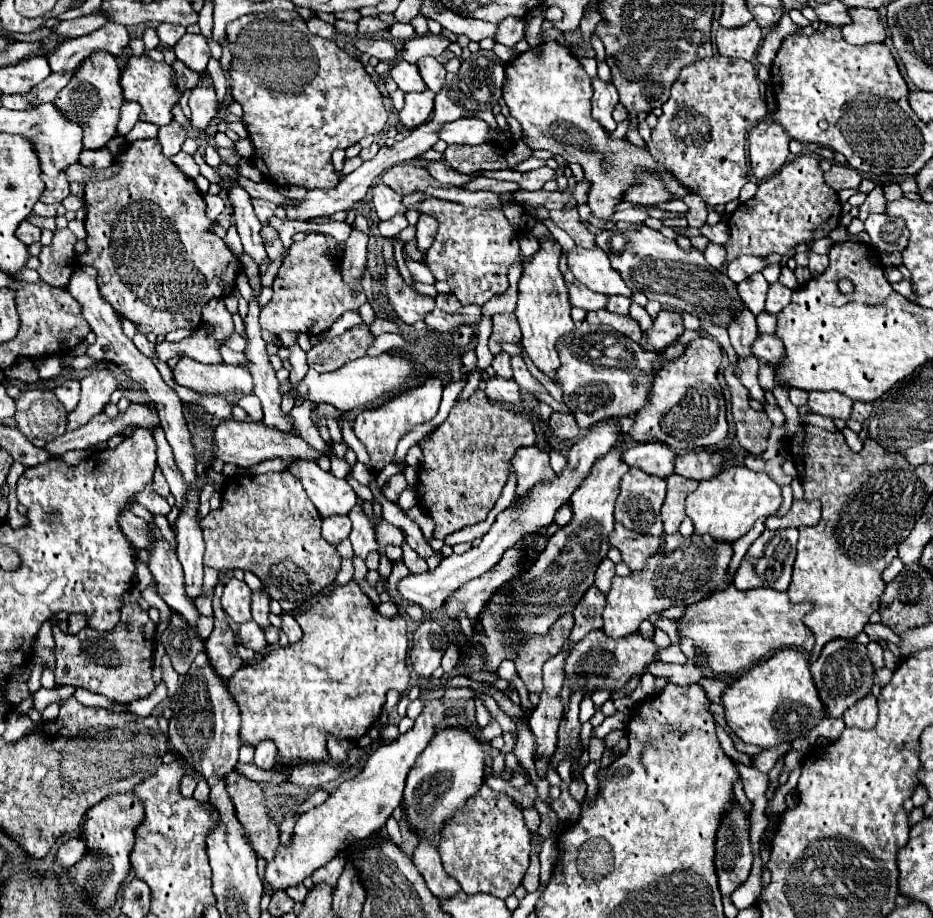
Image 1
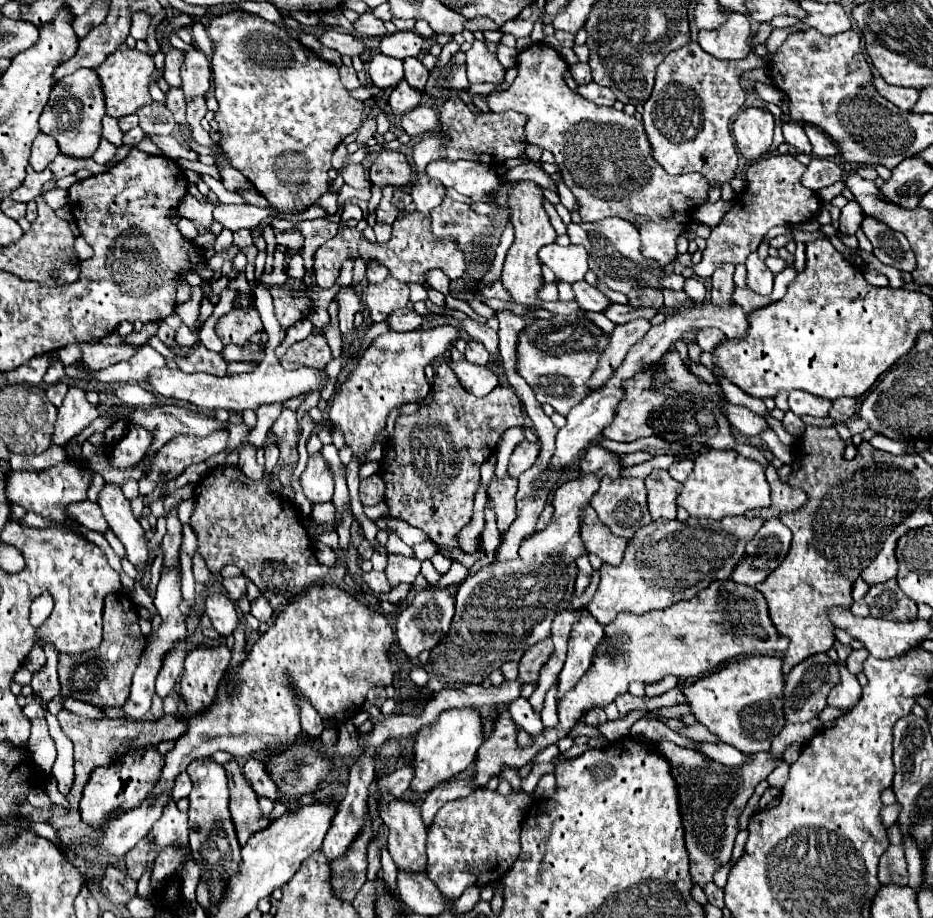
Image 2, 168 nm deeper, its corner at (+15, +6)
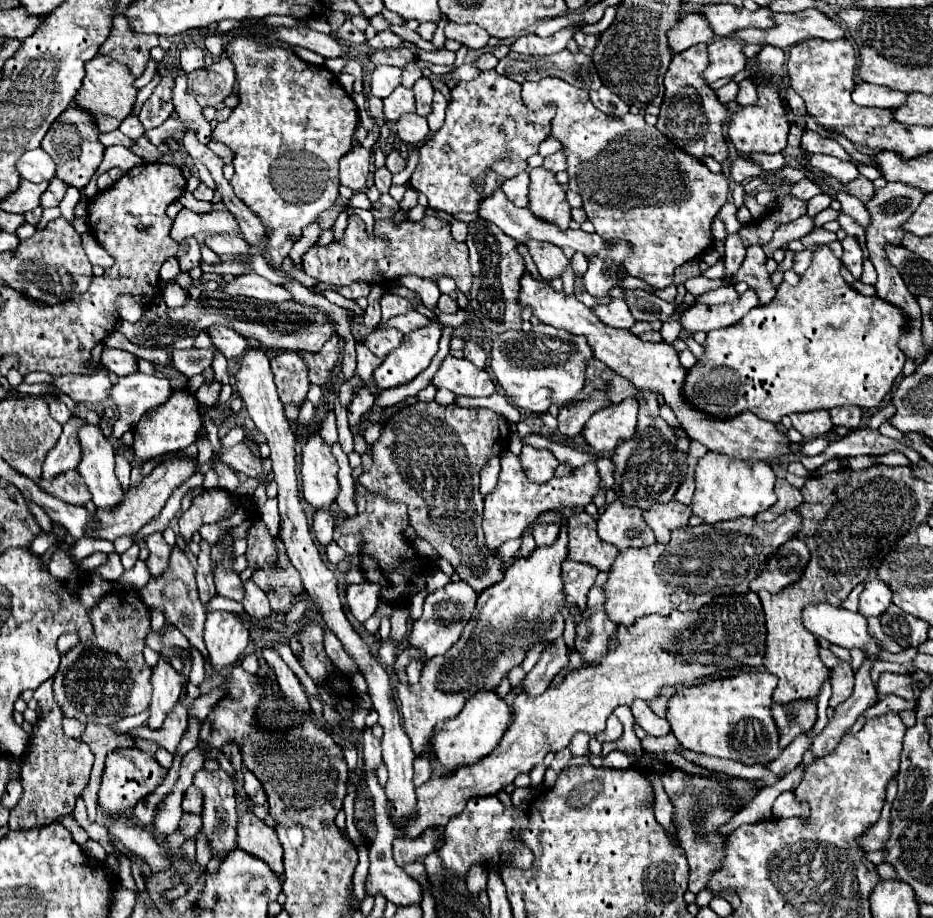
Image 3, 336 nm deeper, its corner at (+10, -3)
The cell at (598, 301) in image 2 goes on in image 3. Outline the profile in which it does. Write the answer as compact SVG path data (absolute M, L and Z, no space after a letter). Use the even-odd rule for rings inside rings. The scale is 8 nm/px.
M612 300L606 306L594 308L594 312L596 312L596 316L600 316L606 324L610 324L614 328L630 330L636 324L636 318L630 314L630 310L628 310L624 300Z

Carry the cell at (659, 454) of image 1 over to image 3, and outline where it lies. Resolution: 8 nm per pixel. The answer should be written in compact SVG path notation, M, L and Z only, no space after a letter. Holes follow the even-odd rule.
M510 450L502 452L502 470L498 476L496 488L484 498L484 534L488 548L500 548L506 540L522 538L522 532L528 524L532 524L542 512L556 510L560 506L574 508L574 506L586 506L592 502L592 496L598 492L600 486L600 474L596 470L594 462L586 462L584 466L576 468L566 478L552 478L546 484L536 484L528 480L524 474L524 468L520 464L520 458L512 454Z

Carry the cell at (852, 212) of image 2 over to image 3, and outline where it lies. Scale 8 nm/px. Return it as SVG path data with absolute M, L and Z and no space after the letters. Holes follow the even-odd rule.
M846 236L842 240L842 248L844 248L842 264L848 268L848 272L856 280L860 280L860 274L862 274L862 248L860 248L860 244L852 236Z

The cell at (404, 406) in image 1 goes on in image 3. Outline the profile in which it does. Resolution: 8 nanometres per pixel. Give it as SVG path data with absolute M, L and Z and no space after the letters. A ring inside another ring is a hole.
M432 318L432 322L420 330L414 330L404 336L402 344L384 358L380 368L374 372L374 380L380 390L410 382L416 374L426 370L438 352L440 340L440 322Z

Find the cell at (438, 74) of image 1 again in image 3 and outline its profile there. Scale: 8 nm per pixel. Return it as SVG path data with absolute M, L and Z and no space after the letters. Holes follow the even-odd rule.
M420 78L414 84L412 90L416 94L416 114L428 116L432 112L432 94L434 94L434 88L432 88L430 80L428 78Z

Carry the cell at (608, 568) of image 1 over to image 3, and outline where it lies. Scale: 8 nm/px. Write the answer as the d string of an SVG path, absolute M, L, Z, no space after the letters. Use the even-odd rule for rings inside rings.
M566 560L562 564L562 582L564 582L564 596L570 606L578 606L580 614L586 610L586 596L588 590L594 586L598 570L594 566Z

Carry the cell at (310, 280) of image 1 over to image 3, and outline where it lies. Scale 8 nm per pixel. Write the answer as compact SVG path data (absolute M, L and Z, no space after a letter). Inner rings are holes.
M210 326L208 336L212 340L212 344L228 358L238 358L246 352L246 338L242 338L238 332L234 332L228 326Z

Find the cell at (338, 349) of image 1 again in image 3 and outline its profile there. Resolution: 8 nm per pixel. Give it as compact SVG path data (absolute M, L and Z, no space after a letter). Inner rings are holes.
M282 352L272 358L272 374L278 386L278 396L282 404L302 404L308 392L308 368L300 354Z

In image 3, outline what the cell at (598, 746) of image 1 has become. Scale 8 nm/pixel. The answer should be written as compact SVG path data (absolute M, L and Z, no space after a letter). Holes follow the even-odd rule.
M566 605L563 607L564 608L560 609L560 613L563 615L565 621L565 629L563 632L563 637L568 647L571 647L570 654L569 654L571 655L573 652L575 652L575 650L572 647L574 647L574 639L576 636L576 631L575 631L576 625L574 624L576 623L576 620L574 617L571 616L569 612L569 608L565 608L569 606Z

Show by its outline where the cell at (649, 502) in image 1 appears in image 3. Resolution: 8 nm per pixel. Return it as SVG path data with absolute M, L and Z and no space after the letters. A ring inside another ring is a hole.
M614 500L598 520L598 536L602 542L614 544L618 550L644 548L654 544L654 532L646 526L640 508L628 508Z

